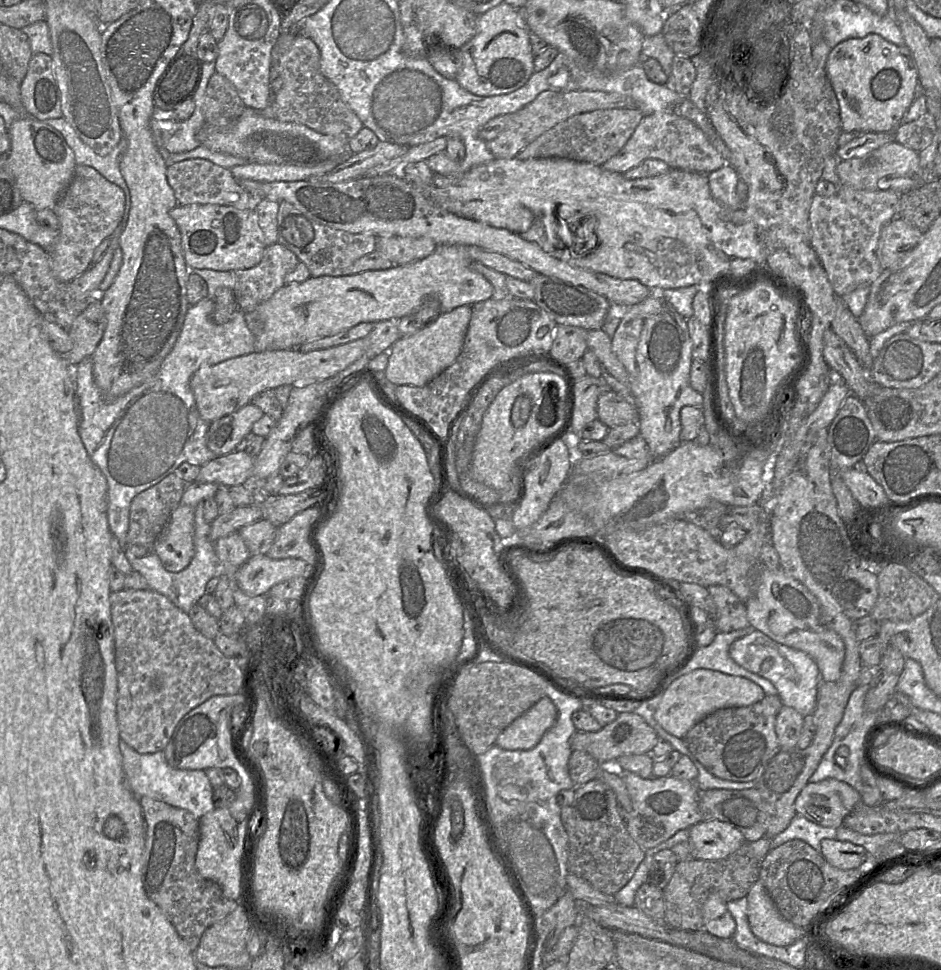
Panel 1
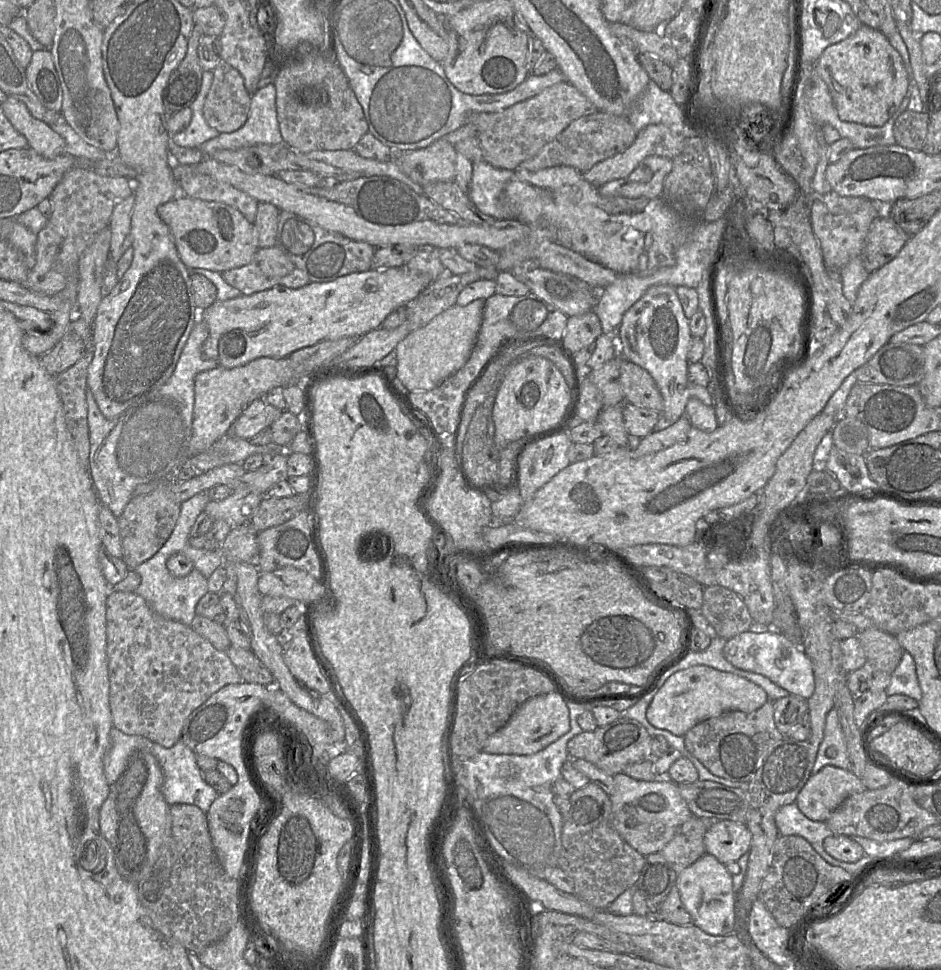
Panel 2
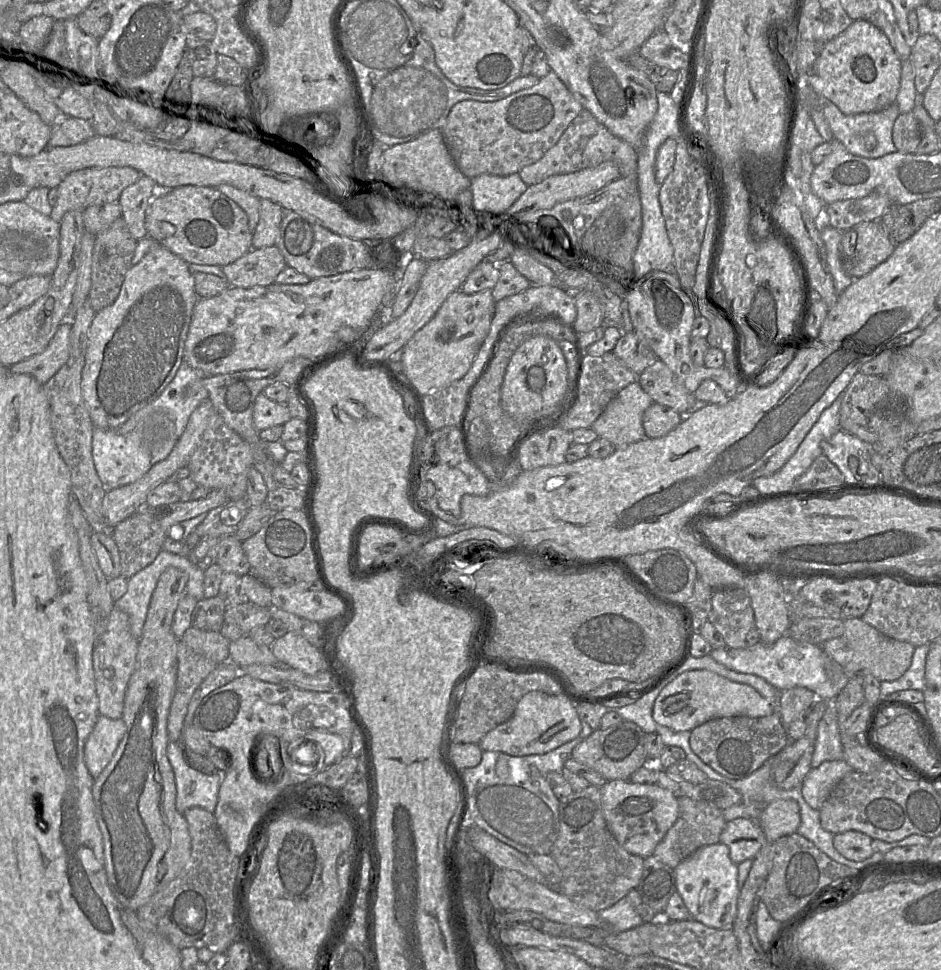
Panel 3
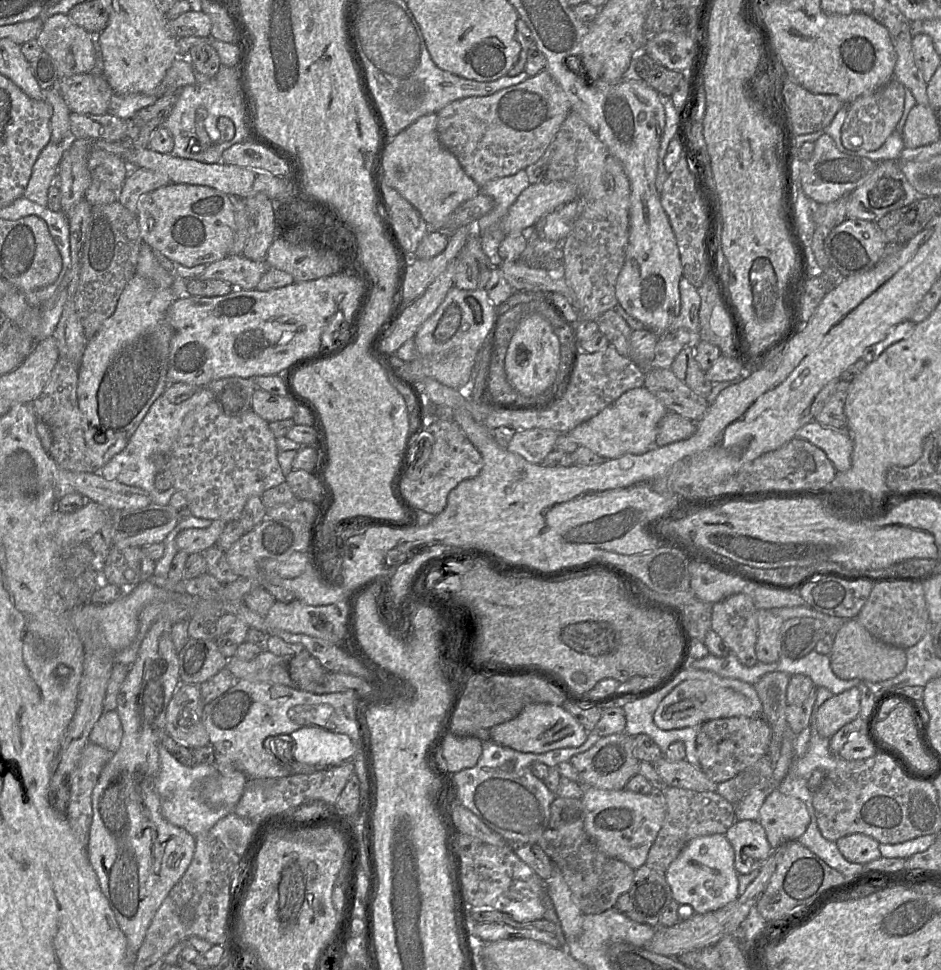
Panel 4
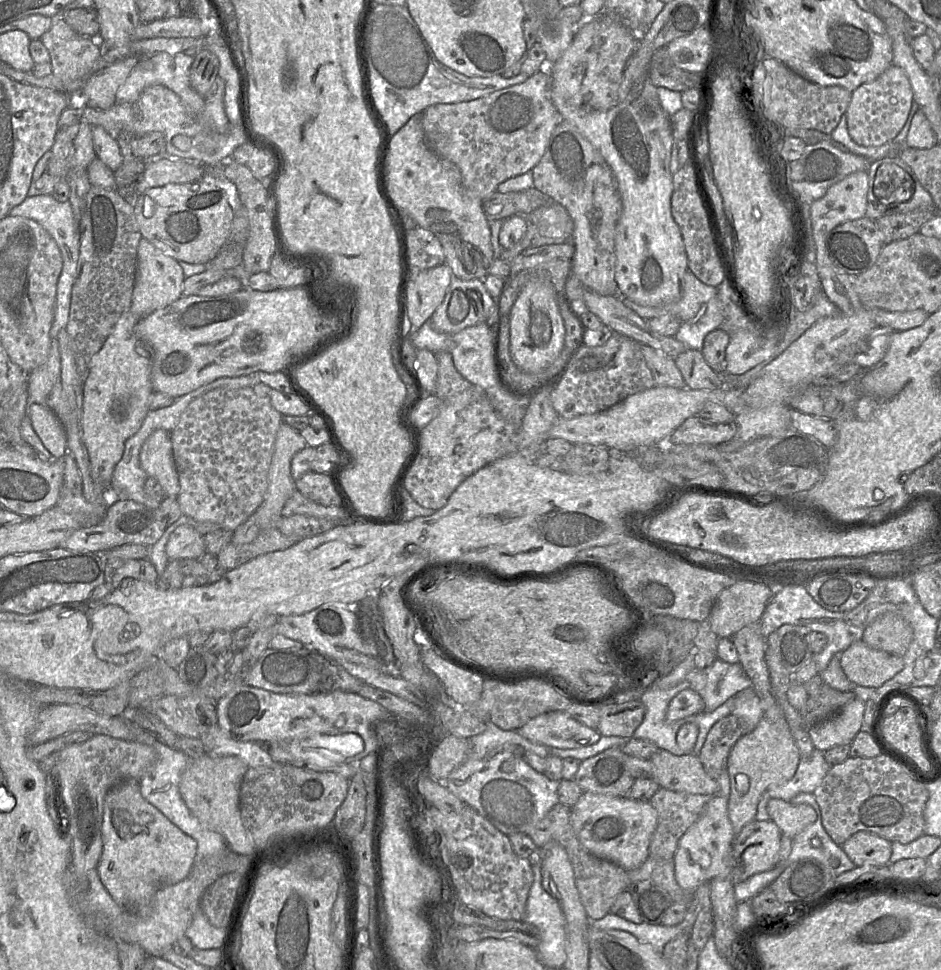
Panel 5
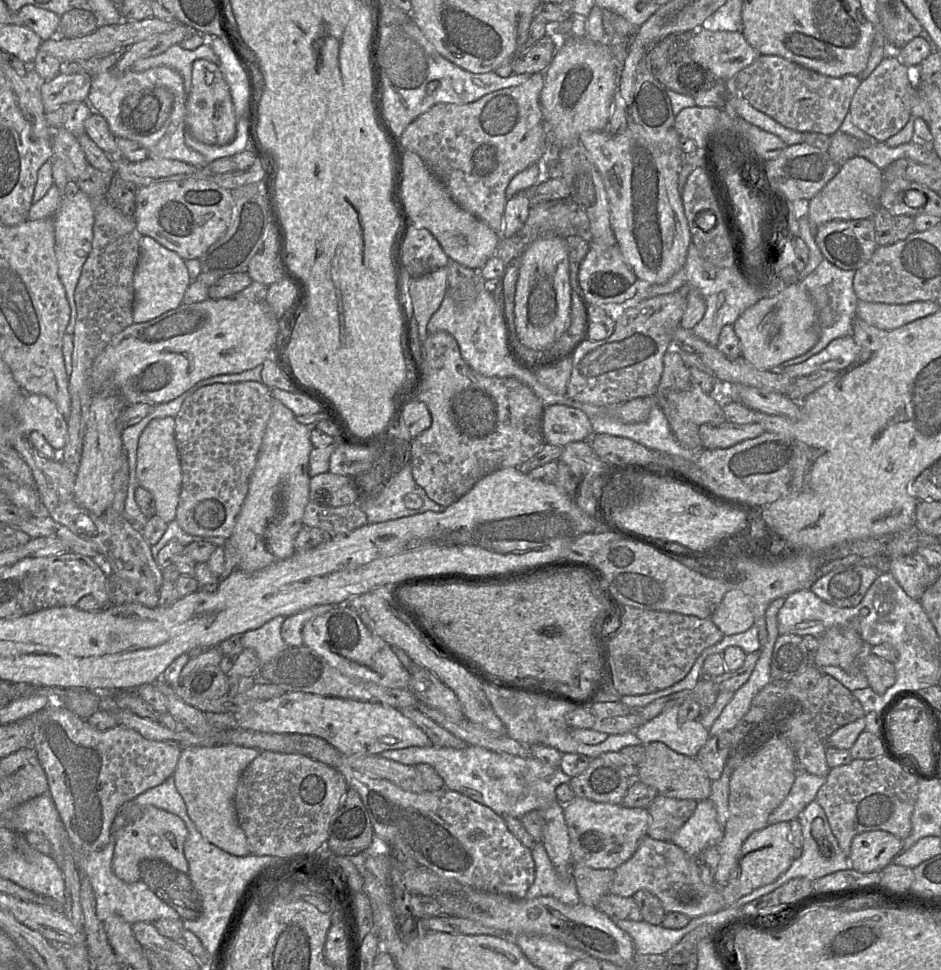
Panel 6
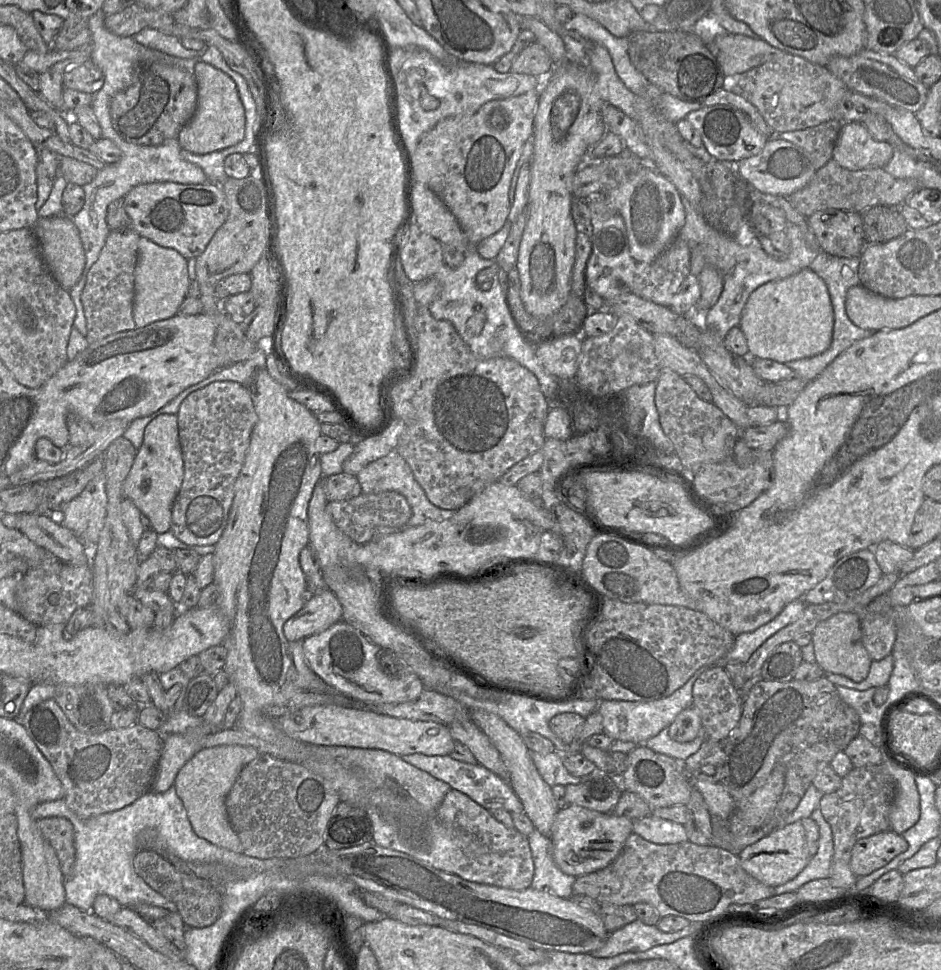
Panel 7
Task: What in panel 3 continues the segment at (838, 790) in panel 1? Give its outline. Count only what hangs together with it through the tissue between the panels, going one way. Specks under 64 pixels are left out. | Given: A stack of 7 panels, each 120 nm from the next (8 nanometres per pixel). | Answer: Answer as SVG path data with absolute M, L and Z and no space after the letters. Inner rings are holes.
M826 760L804 777L801 792L806 803L819 810L837 783L853 769L844 760Z

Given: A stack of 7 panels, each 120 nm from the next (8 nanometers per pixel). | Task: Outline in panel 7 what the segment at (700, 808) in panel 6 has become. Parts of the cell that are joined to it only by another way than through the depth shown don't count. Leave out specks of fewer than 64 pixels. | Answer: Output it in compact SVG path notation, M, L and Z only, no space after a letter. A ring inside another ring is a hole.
M653 815L633 820L632 832L655 844L678 844L688 841L683 825Z

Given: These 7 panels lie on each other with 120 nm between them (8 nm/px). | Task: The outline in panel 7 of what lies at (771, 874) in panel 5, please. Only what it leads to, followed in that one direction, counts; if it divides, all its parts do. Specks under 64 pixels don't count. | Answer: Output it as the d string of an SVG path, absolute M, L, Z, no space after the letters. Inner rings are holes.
M816 808L810 817L819 827L818 850L795 878L774 888L775 895L796 892L809 881L828 878L830 874L831 861L834 854L834 839L831 826L819 808Z

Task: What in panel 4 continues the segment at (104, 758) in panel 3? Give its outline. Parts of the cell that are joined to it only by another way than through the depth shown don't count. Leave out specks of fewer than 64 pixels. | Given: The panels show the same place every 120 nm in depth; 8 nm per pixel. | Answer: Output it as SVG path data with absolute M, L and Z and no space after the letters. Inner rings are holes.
M117 710L104 711L89 736L89 742L115 754L123 737L122 723Z

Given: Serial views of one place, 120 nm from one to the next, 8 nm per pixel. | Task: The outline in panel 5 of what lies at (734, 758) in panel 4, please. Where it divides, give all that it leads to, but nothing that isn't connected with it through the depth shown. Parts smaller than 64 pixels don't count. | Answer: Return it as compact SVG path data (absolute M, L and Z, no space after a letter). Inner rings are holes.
M732 714L712 726L697 755L710 777L718 779L726 766L732 747L743 735L738 718Z

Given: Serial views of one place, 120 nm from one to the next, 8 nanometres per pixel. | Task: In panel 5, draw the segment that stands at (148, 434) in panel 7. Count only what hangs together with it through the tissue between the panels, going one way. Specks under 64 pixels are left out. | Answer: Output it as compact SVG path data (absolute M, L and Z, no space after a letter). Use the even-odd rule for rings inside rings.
M163 429L155 430L141 448L140 464L148 477L160 483L167 497L178 498L180 483L173 457L171 433Z

